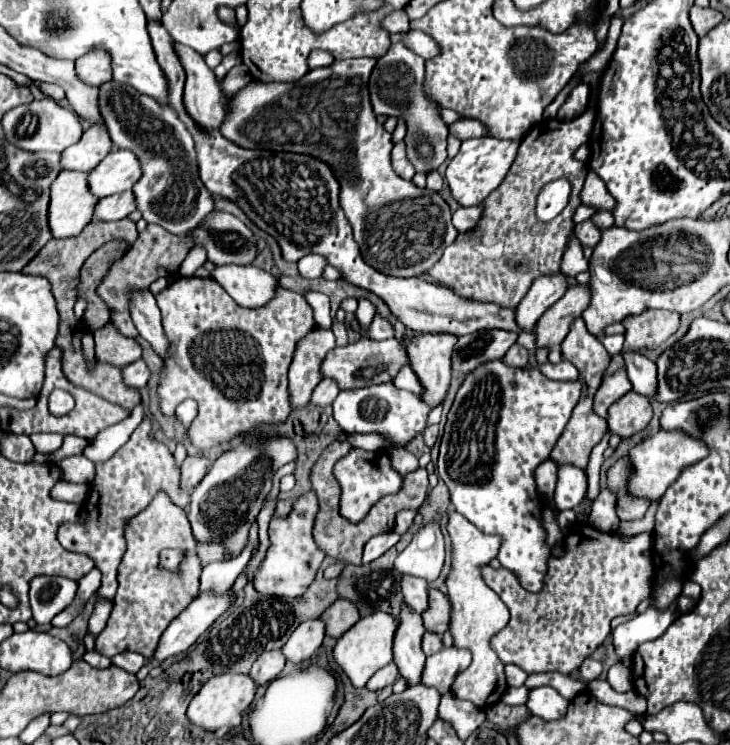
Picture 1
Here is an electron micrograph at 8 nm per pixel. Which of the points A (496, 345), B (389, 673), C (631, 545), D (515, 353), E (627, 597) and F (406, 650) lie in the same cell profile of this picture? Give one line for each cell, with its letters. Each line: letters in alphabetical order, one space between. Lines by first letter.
A
B
C E
D
F

